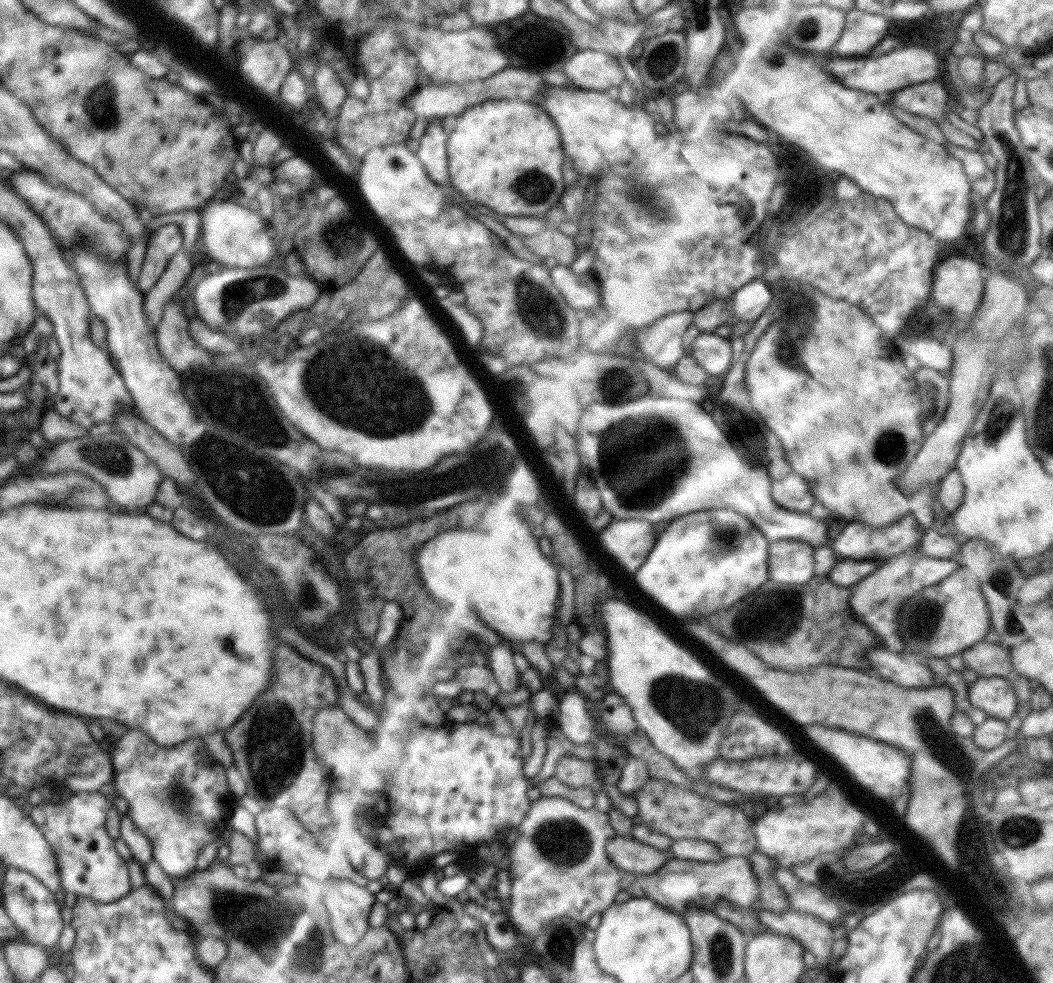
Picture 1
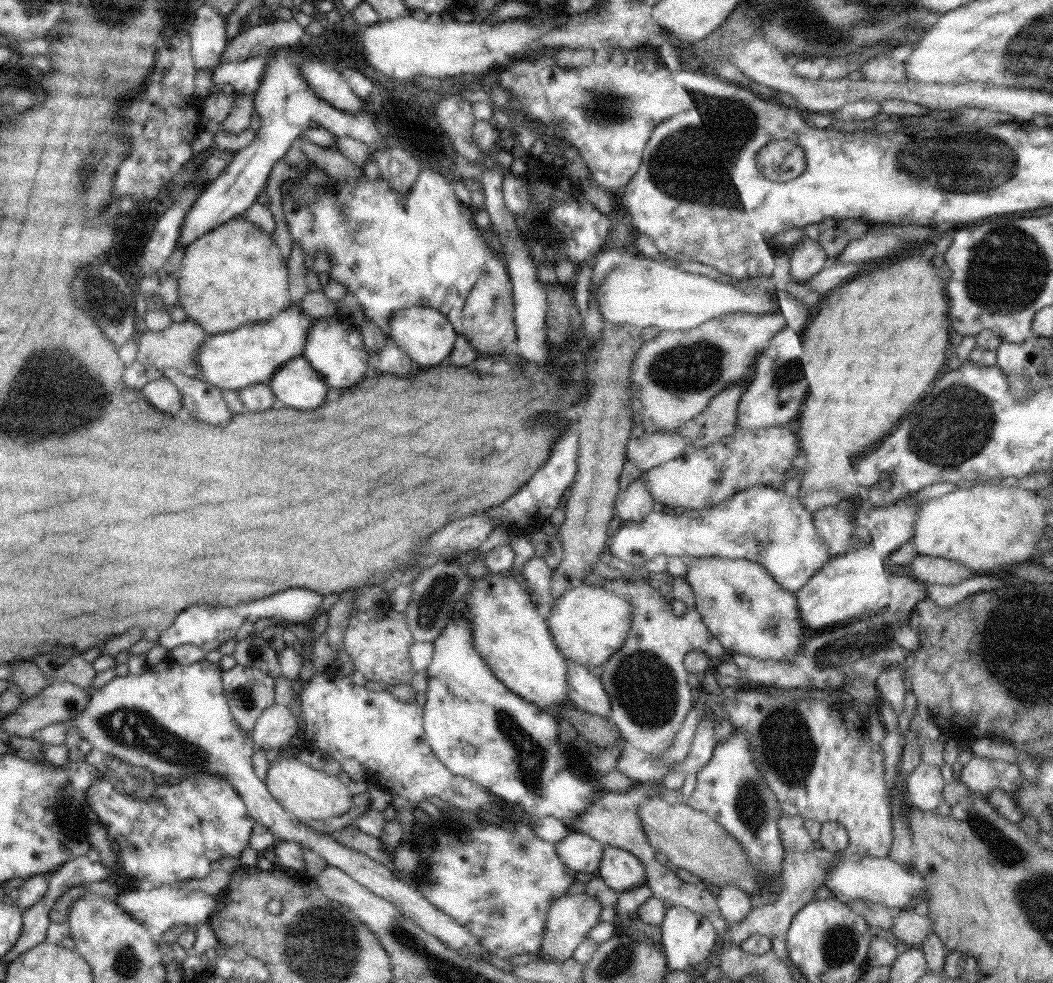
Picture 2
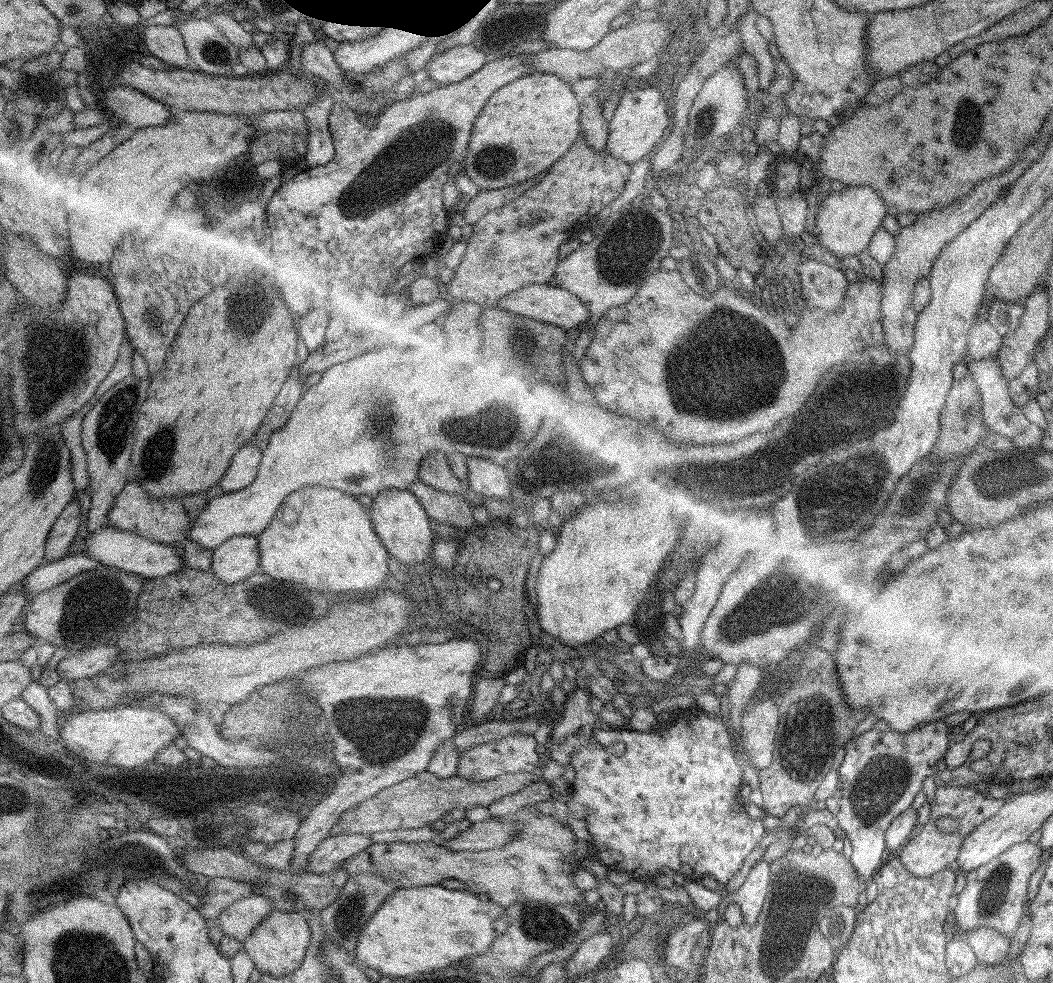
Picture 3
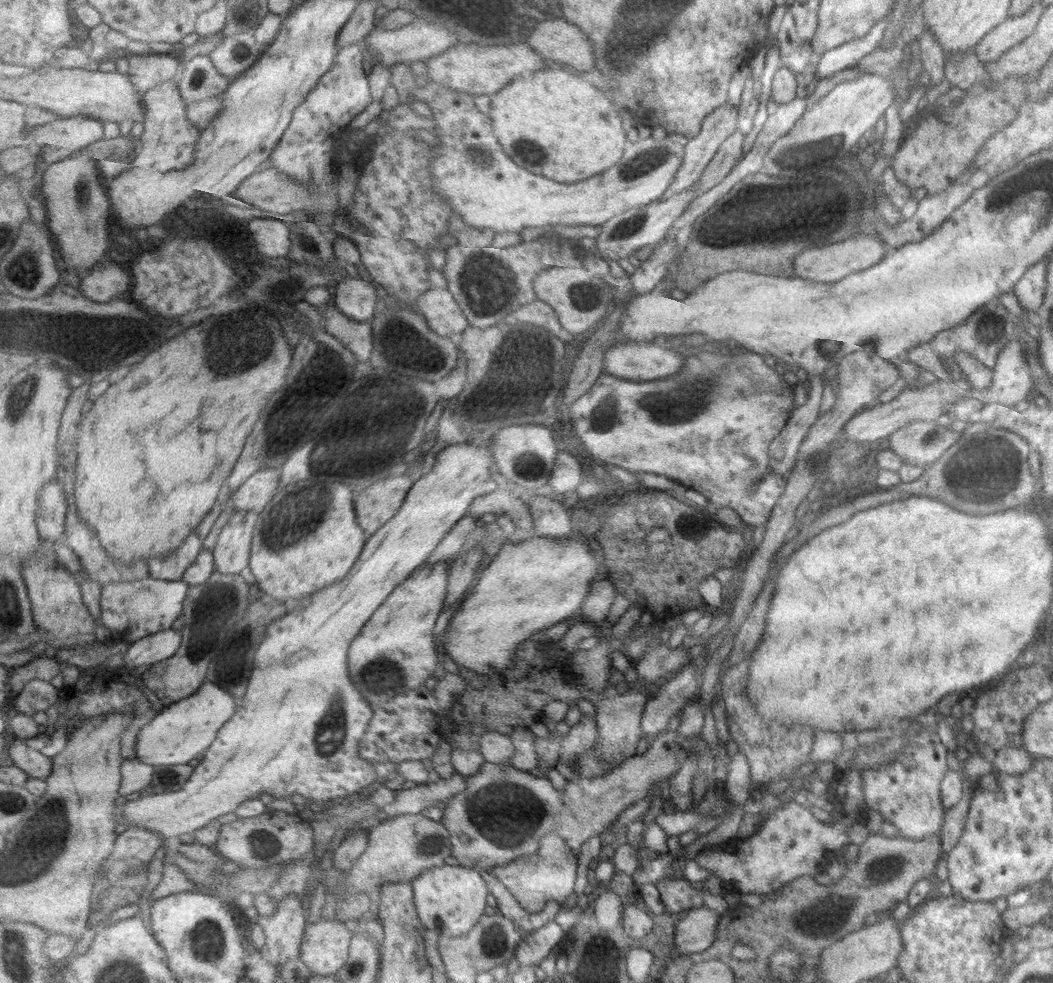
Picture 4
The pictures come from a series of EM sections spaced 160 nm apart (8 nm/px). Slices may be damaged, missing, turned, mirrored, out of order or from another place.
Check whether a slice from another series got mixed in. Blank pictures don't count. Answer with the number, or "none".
2

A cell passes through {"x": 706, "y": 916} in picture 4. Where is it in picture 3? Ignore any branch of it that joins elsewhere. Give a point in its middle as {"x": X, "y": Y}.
{"x": 751, "y": 897}

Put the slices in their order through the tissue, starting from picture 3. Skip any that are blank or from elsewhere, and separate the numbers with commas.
3, 1, 4

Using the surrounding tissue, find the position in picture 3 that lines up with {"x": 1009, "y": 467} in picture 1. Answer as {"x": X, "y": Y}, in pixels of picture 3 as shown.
{"x": 19, "y": 494}

